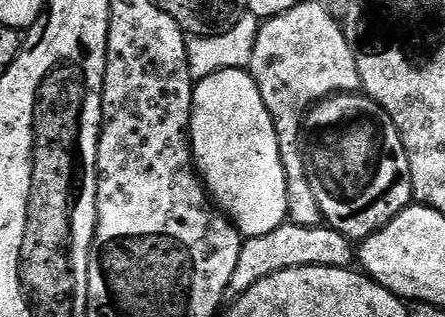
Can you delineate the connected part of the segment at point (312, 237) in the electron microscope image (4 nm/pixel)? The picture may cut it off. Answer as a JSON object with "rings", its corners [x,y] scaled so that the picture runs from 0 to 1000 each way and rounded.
{"rings":[[[640,694],[625,719],[589,744],[548,751],[542,760],[535,833],[517,868],[510,937],[521,946],[542,940],[555,915],[571,909],[571,896],[580,896],[580,883],[604,877],[652,845],[721,839],[778,852],[802,823],[802,814],[804,789],[793,754],[769,744],[769,732],[760,732],[746,713],[735,707],[681,713],[667,700]]]}

